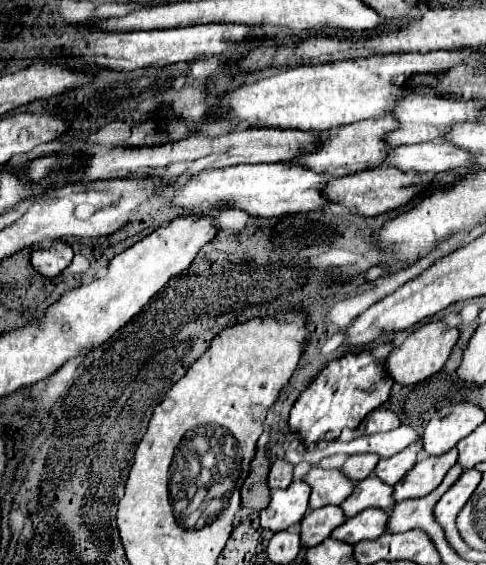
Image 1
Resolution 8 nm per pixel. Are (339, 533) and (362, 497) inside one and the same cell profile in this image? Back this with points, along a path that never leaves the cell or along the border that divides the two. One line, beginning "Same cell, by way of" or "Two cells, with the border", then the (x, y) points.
Two cells, with the border (346, 519), (352, 518), (353, 516), (359, 514), (359, 512), (363, 512), (363, 510), (369, 509), (370, 507), (389, 510)

